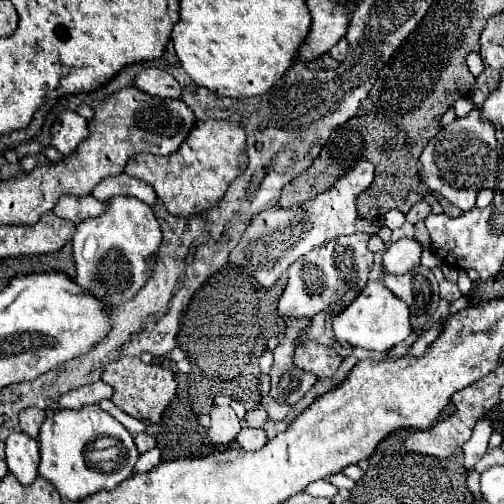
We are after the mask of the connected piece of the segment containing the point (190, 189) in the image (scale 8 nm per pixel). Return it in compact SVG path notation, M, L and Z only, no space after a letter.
M199 120L177 152L171 156L139 154L127 162L125 174L151 184L159 196L159 202L171 214L187 218L217 206L229 184L241 174L241 170L245 170L247 164L245 130L237 122Z

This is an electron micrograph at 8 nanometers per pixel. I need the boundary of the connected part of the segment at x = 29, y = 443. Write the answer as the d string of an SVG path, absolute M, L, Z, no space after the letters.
M11 432L5 440L5 462L9 472L23 484L29 486L37 478L39 466L39 444L23 432Z

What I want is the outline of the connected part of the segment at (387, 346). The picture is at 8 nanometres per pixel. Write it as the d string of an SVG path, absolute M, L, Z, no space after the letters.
M381 280L367 282L365 290L361 290L361 294L339 316L333 318L333 330L337 340L349 342L351 346L359 346L373 352L389 352L393 346L397 346L411 334L409 308Z

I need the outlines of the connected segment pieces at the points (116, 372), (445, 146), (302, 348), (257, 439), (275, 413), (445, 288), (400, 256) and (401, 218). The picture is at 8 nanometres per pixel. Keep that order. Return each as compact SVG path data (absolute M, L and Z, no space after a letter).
M127 356L121 358L113 364L107 366L107 370L103 372L103 382L113 386L113 396L111 400L129 416L137 418L137 420L149 420L153 424L157 424L161 420L163 410L167 408L167 404L173 400L177 384L173 378L171 370L165 370L157 364L143 364L137 356Z
M475 108L465 118L457 118L453 124L441 128L425 146L419 162L419 178L429 190L441 194L461 210L471 210L479 190L495 188L499 172L495 126L481 118L481 108Z
M301 342L295 350L295 366L305 372L315 372L319 378L329 378L339 368L341 358L333 348L321 346L317 342Z
M243 428L243 430L237 434L237 438L235 438L235 442L237 442L243 450L247 450L247 452L259 450L259 448L265 444L265 440L267 440L265 432L263 432L263 430L257 430L257 428Z
M271 394L263 396L261 406L267 410L267 416L269 416L271 420L283 420L285 414L289 412L289 406L287 406L287 404L279 404Z
M443 280L443 282L441 282L441 298L443 298L443 300L449 300L449 302L455 302L457 298L461 298L461 292L459 292L457 284Z
M401 238L393 242L381 258L381 270L387 274L407 274L419 264L421 244L415 238Z
M389 210L385 216L383 216L383 224L391 230L395 228L401 228L405 224L405 214L401 210Z

